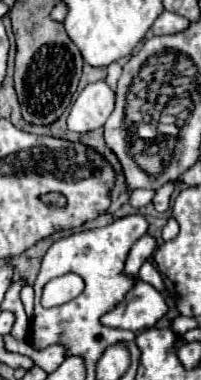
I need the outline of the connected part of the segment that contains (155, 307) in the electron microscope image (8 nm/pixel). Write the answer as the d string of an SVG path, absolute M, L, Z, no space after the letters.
M139 281L127 297L117 305L117 309L103 315L101 323L109 327L121 327L131 331L141 331L153 327L161 317L165 317L169 305L165 297L149 283Z

